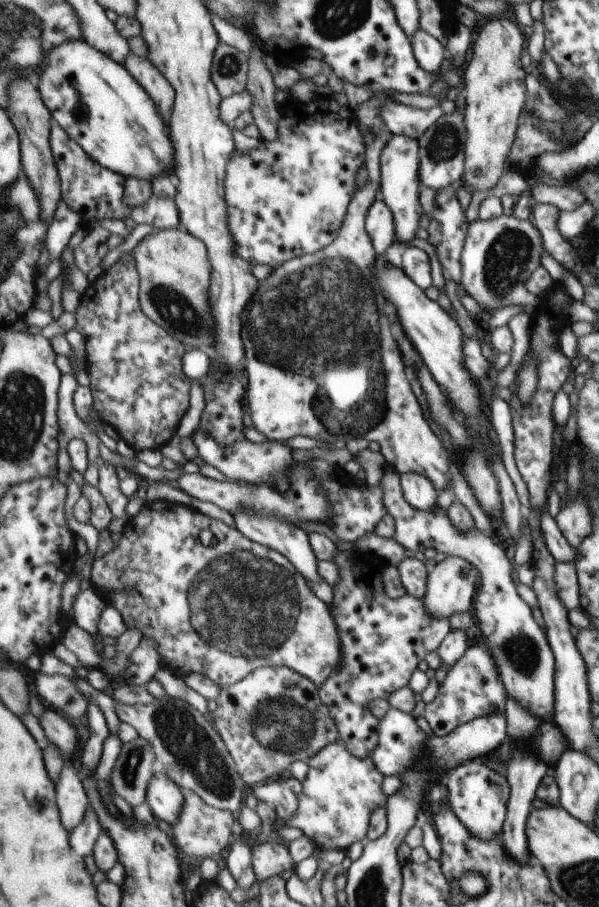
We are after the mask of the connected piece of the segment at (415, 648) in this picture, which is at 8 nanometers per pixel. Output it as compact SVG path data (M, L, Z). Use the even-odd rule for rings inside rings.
M345 550L333 559L340 569L340 581L333 588L333 607L330 608L344 642L345 660L341 672L321 684L319 690L340 730L338 742L357 757L373 757L380 744L377 730L380 720L369 710L369 704L373 700L388 700L395 692L406 688L419 662L441 646L445 636L452 632L452 625L450 620L429 616L421 598L405 594L393 600L385 592L359 588L347 564L349 556L351 550Z

